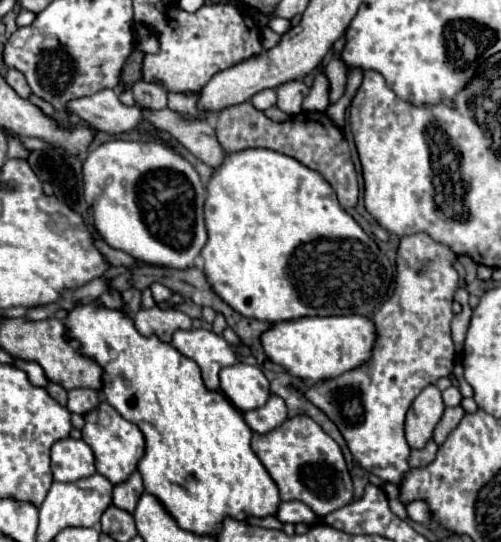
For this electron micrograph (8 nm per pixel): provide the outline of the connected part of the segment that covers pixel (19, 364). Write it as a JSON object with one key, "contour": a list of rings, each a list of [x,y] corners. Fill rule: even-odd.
{"contour":[[[16,360],[16,368],[24,370],[24,372],[28,374],[28,380],[30,380],[34,386],[40,386],[40,388],[46,388],[46,386],[48,386],[48,378],[44,376],[44,370],[42,370],[36,362]]]}

